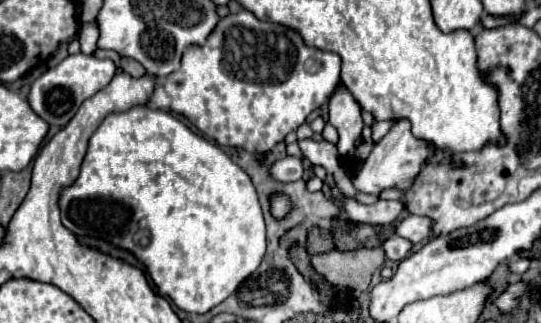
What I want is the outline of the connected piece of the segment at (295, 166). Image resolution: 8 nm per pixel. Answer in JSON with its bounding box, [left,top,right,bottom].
[269,156,303,182]

